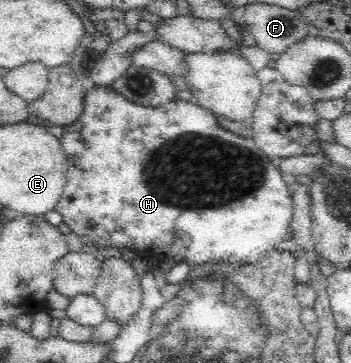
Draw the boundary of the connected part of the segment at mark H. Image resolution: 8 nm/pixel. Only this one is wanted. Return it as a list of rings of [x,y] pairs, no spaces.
[[[97,86],[86,91],[83,113],[73,123],[63,128],[60,142],[64,154],[68,158],[68,170],[66,184],[61,199],[57,201],[55,211],[62,216],[61,220],[67,228],[79,236],[87,237],[89,244],[93,244],[101,250],[106,247],[119,247],[121,239],[125,245],[125,237],[127,237],[127,243],[131,241],[127,246],[135,247],[137,251],[143,251],[143,249],[147,251],[151,247],[151,253],[155,253],[155,255],[165,255],[175,261],[187,262],[193,266],[219,260],[257,263],[265,253],[269,253],[277,243],[281,243],[287,237],[294,206],[279,168],[273,164],[269,156],[266,156],[257,147],[253,140],[247,140],[245,137],[239,137],[237,134],[223,129],[217,123],[214,113],[199,104],[173,99],[157,107],[147,107],[127,101],[111,86]]]

